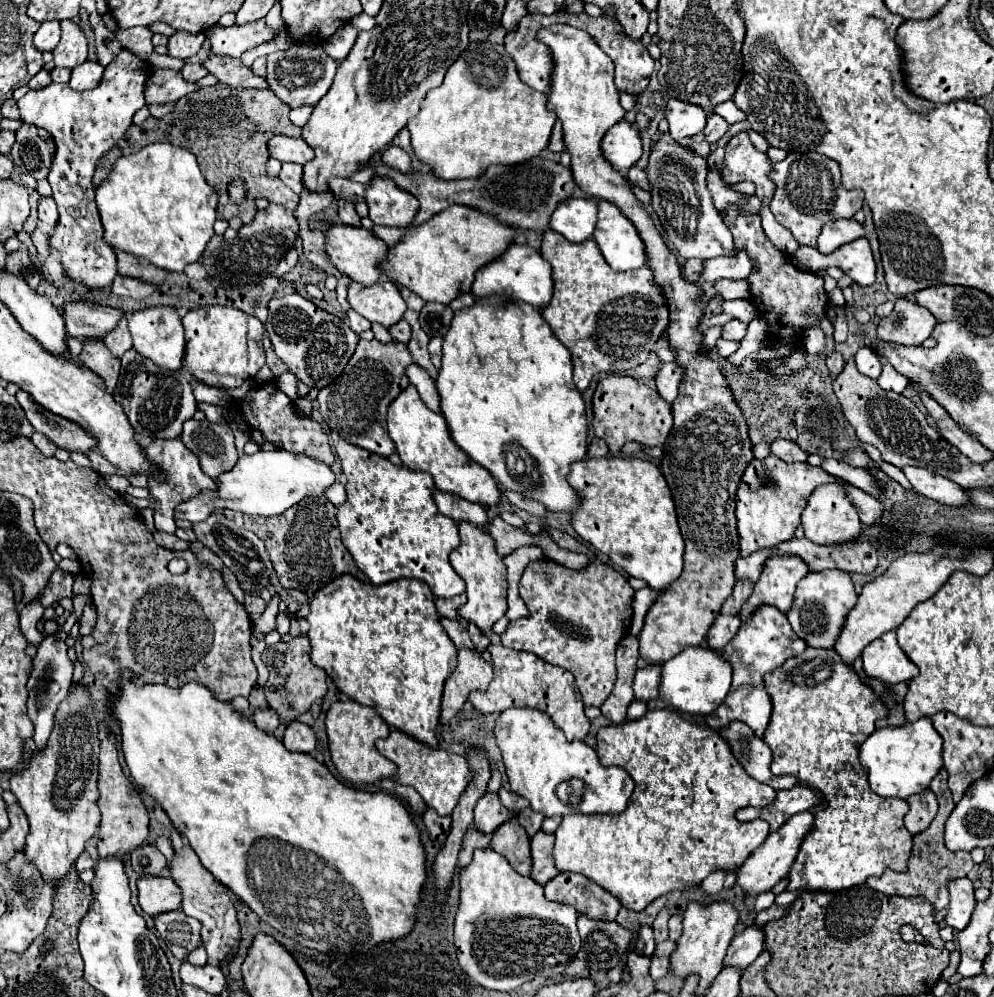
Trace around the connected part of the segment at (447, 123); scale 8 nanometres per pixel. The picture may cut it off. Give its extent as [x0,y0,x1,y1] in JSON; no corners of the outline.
[407,41,557,179]

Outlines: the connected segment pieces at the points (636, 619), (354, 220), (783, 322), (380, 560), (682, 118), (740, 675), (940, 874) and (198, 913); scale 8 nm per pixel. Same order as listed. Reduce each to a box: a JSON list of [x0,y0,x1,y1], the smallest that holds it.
[[629,587,661,635],[337,201,361,225],[721,193,827,375],[335,439,465,597],[665,99,707,141],[707,605,807,737],[867,767,973,911],[169,839,241,967]]

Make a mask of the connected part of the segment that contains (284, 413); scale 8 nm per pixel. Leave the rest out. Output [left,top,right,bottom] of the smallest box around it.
[241,381,335,465]

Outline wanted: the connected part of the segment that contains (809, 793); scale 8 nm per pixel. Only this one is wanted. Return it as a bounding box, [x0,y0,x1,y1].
[737,785,821,831]

